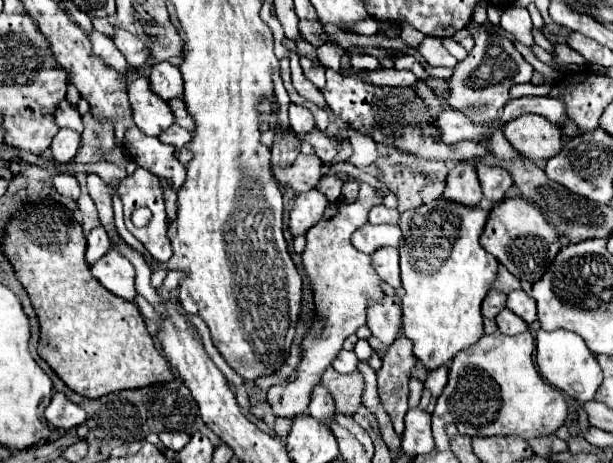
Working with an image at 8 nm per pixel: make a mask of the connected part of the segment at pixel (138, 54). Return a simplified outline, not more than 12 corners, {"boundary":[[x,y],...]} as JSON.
{"boundary":[[115,29],[115,47],[131,67],[143,67],[151,51],[133,33]]}

